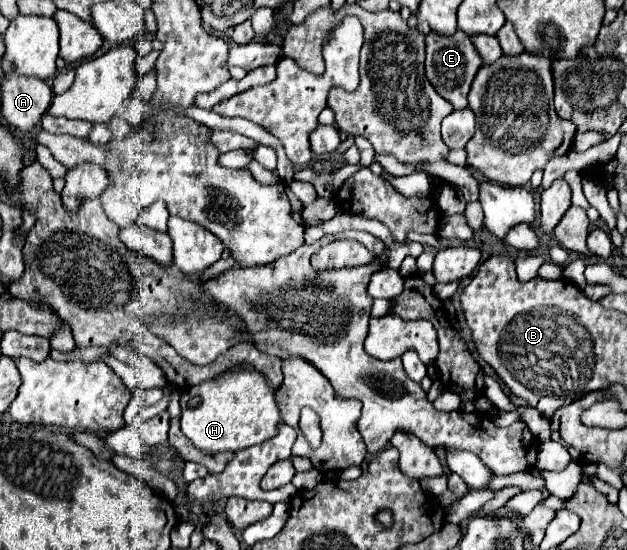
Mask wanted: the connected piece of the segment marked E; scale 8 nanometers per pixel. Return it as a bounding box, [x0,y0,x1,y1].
[424,30,482,110]

